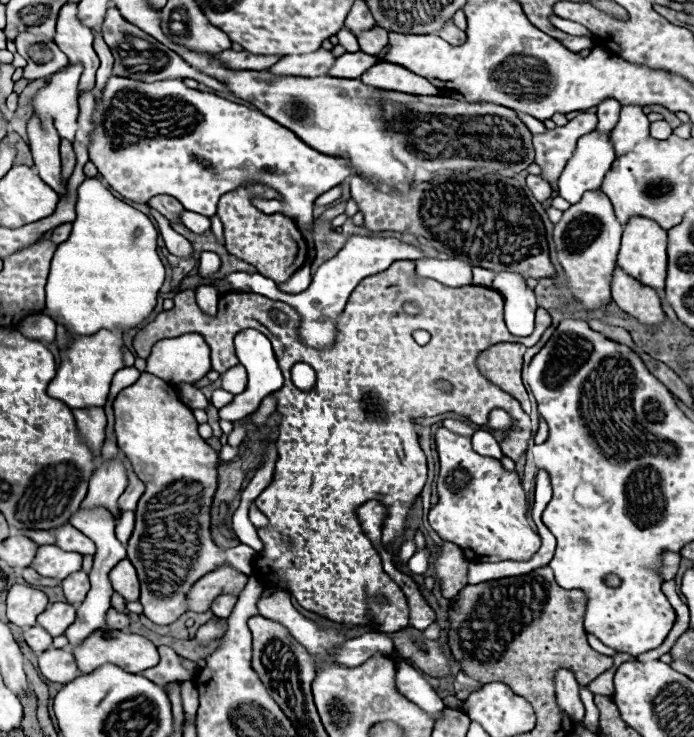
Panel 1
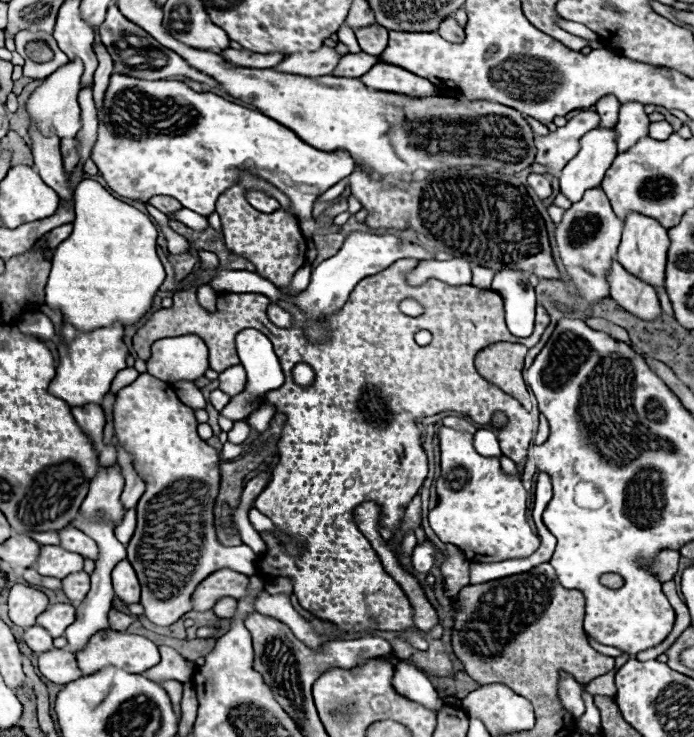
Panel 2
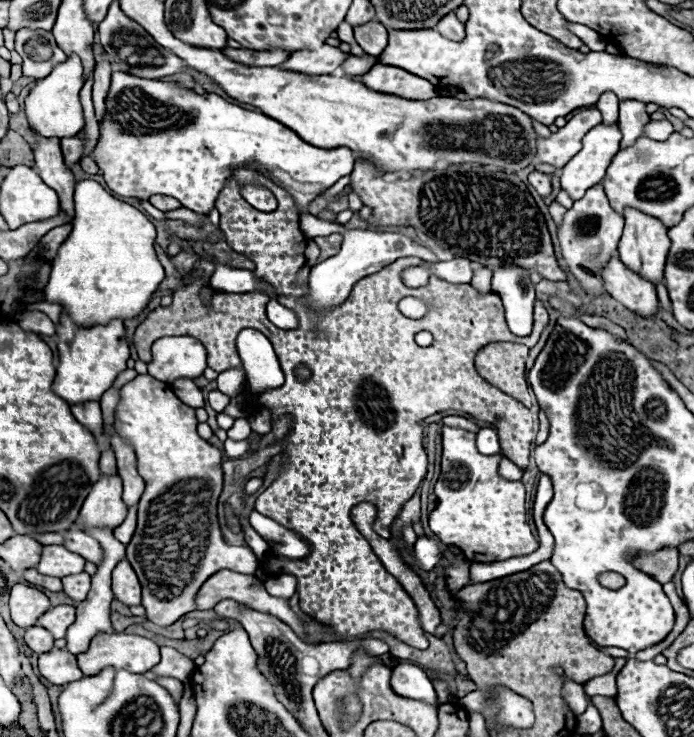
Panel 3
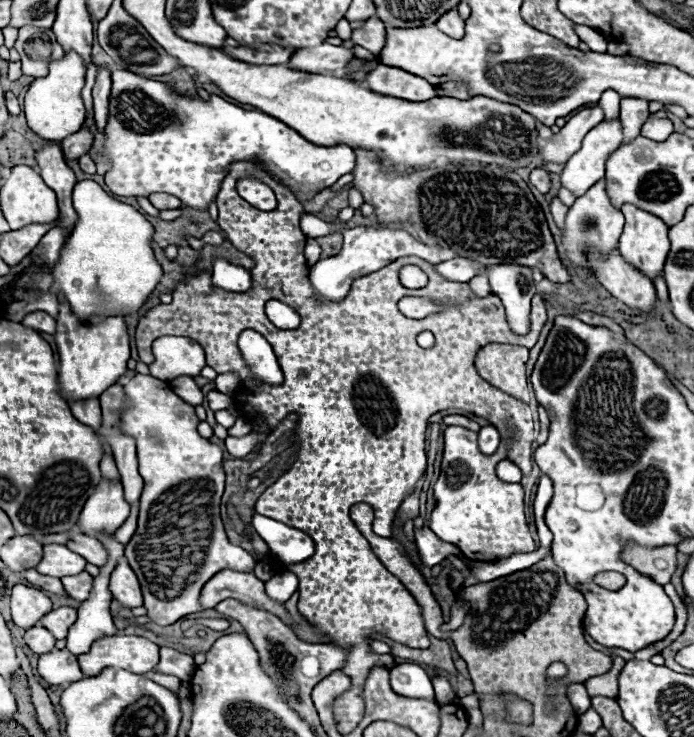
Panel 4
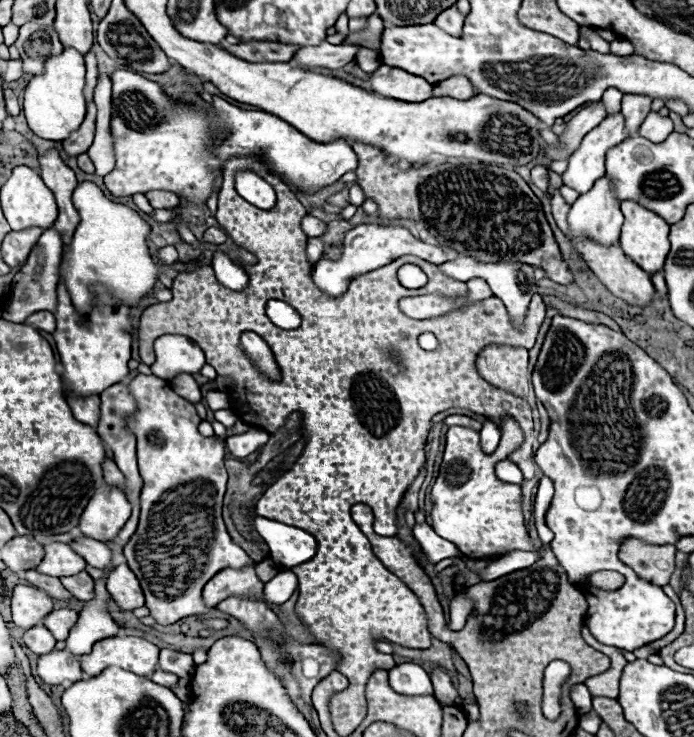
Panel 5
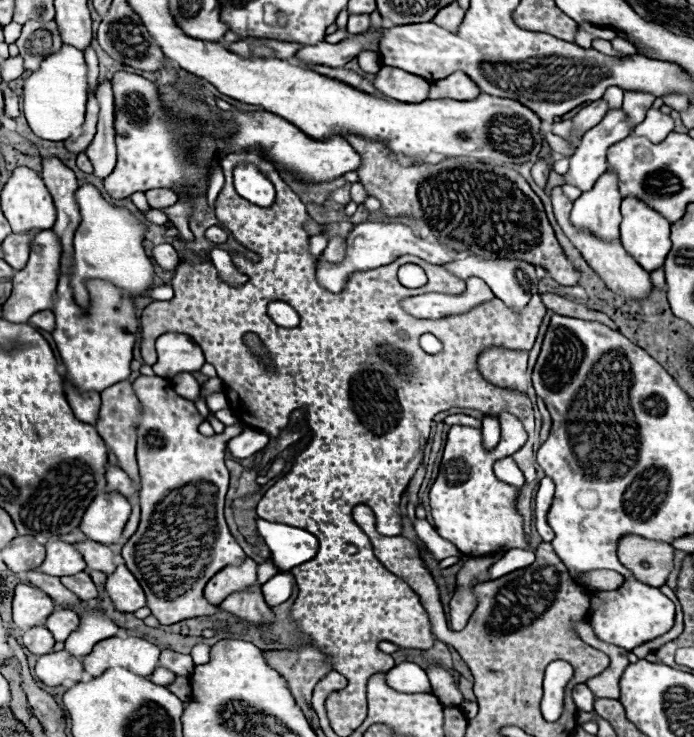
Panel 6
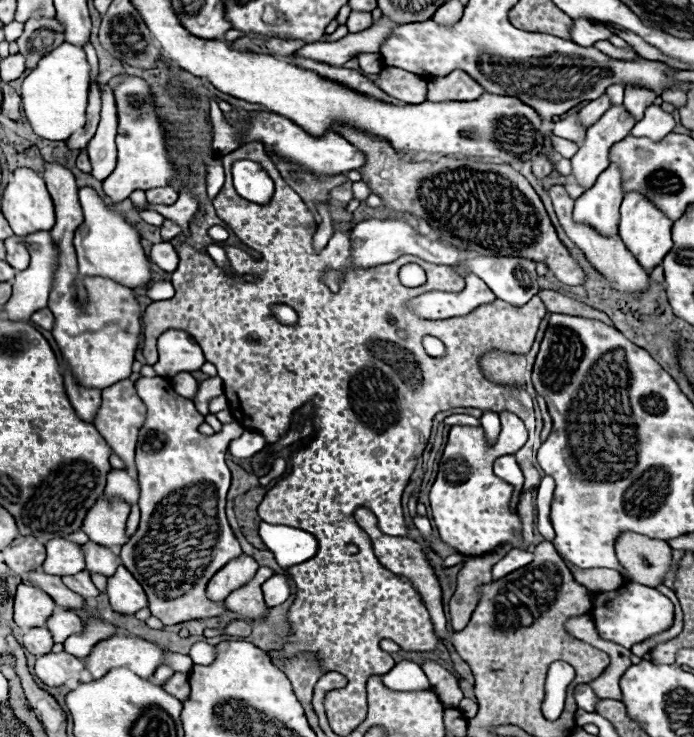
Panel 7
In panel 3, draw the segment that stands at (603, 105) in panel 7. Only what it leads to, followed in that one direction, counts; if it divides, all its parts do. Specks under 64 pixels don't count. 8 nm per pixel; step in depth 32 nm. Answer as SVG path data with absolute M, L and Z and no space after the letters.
M596 108L578 112L550 138L538 138L538 160L562 168L580 150L580 140L584 138L584 134L600 122L602 116Z

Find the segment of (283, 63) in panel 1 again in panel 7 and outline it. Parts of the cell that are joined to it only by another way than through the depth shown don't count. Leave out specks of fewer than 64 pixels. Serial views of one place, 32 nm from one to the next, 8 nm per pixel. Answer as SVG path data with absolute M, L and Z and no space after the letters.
M382 16L378 22L374 22L370 28L362 32L348 32L344 38L336 42L316 42L316 44L306 44L296 52L302 58L310 58L316 62L326 62L332 66L342 66L350 58L364 54L364 52L378 52L380 44L390 36L392 28L398 24Z

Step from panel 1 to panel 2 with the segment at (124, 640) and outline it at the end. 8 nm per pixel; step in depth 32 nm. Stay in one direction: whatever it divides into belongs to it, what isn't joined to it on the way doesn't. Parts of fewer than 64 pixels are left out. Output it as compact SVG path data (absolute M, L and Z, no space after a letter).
M102 630L90 638L90 642L84 650L76 652L76 660L78 660L78 668L82 670L82 674L98 672L100 668L104 668L108 664L112 664L116 668L124 668L126 672L132 672L132 674L142 674L160 662L160 654L158 654L158 646L144 636L116 632L116 630Z

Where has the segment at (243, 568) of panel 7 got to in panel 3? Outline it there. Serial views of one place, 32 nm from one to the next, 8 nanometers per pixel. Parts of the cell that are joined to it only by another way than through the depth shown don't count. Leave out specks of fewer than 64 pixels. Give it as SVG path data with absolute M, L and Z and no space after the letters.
M220 570L216 574L212 574L204 586L198 590L198 596L196 596L196 604L198 604L198 610L210 610L214 608L220 600L226 600L226 598L232 598L232 600L238 600L238 602L244 602L248 604L250 608L254 610L260 610L260 612L268 612L276 618L280 618L284 624L288 624L300 638L304 638L304 626L302 622L296 618L296 614L288 608L288 602L286 600L274 600L266 590L264 590L264 584L256 584L256 578L252 574L240 574L240 572L232 572L232 570Z

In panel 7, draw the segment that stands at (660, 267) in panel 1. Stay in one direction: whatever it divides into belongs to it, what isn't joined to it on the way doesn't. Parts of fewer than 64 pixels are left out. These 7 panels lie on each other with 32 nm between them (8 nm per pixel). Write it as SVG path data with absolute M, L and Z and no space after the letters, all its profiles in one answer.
M626 192L624 194L624 202L620 206L620 216L622 218L620 218L618 228L620 228L620 236L622 236L624 244L628 246L628 250L636 256L636 260L644 268L658 266L672 248L670 228L672 228L674 220L664 216L664 212L660 212L660 208L656 208L652 202L644 200L644 196L640 196L640 192Z

